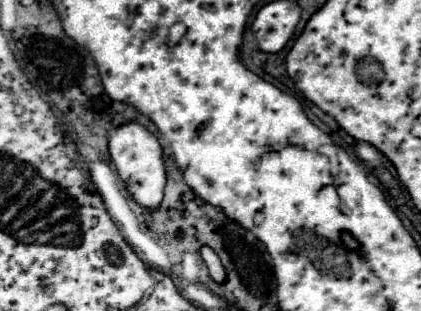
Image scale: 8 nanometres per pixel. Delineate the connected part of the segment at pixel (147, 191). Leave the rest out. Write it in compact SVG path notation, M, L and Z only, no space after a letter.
M137 122L123 124L111 134L109 152L113 168L125 182L133 200L143 208L159 208L163 202L163 188L165 188L165 164L163 164L163 150L157 138Z

